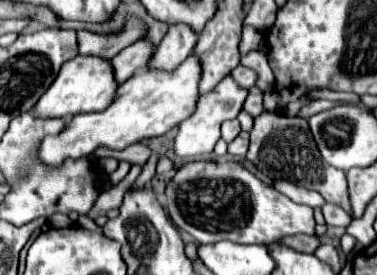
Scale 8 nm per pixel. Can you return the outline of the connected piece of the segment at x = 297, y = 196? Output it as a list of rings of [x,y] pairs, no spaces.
[[[274,180],[272,186],[274,186],[274,190],[282,192],[284,196],[288,196],[296,204],[306,204],[306,206],[312,206],[312,208],[324,206],[324,198],[318,192],[308,190],[308,188],[300,188],[300,186],[296,186],[288,180]]]

